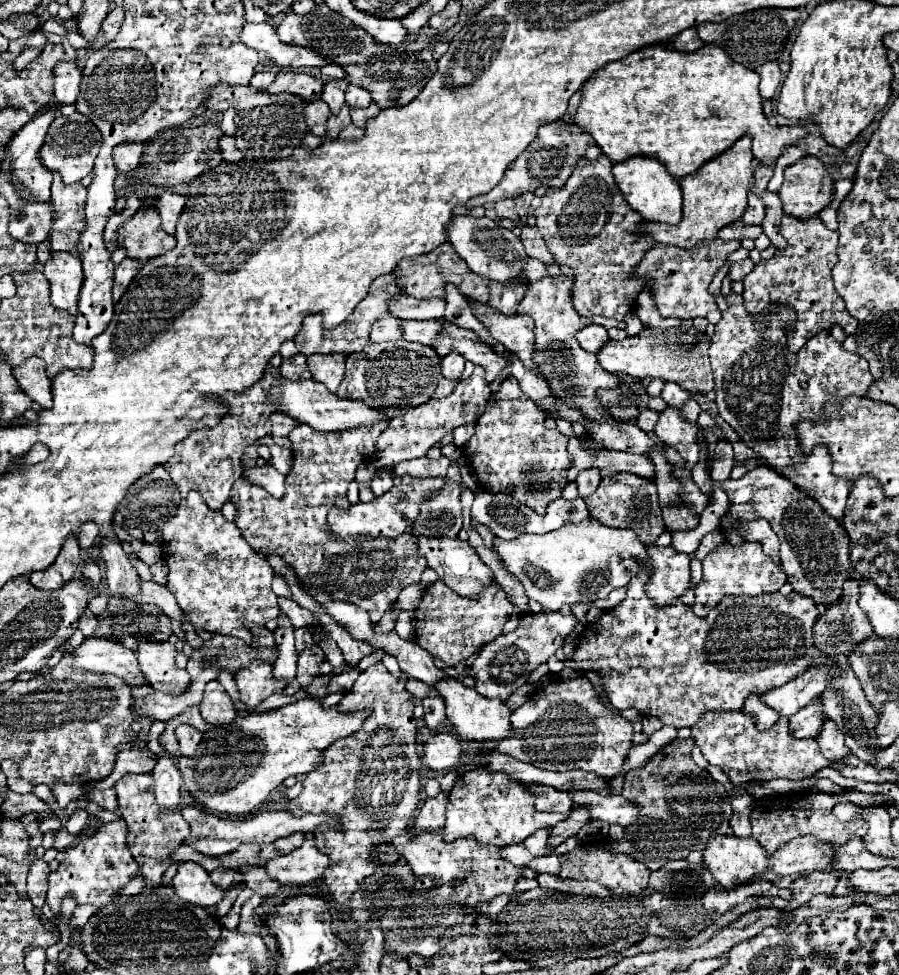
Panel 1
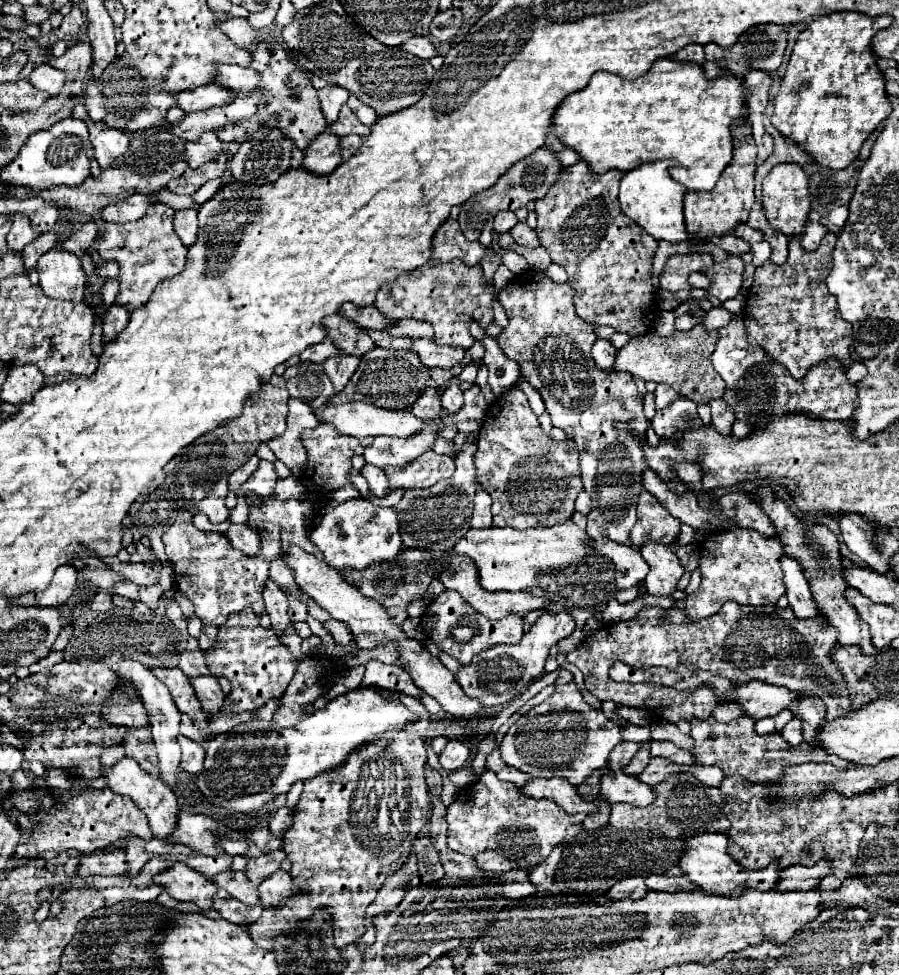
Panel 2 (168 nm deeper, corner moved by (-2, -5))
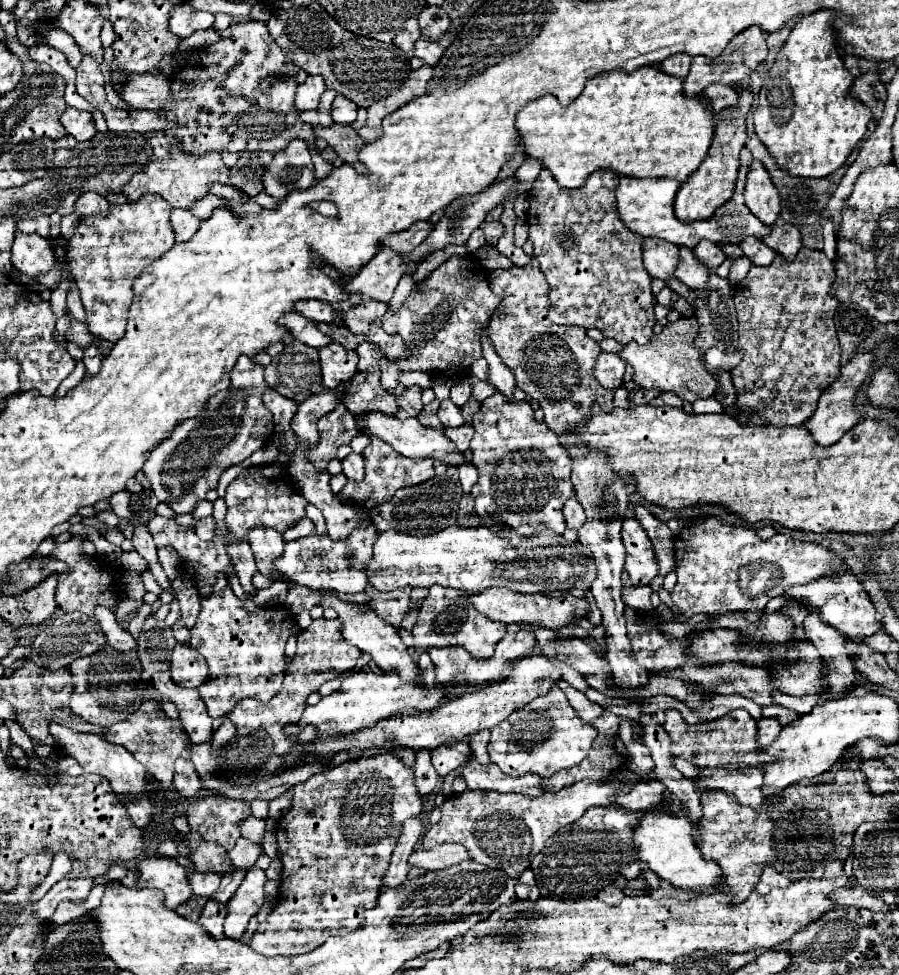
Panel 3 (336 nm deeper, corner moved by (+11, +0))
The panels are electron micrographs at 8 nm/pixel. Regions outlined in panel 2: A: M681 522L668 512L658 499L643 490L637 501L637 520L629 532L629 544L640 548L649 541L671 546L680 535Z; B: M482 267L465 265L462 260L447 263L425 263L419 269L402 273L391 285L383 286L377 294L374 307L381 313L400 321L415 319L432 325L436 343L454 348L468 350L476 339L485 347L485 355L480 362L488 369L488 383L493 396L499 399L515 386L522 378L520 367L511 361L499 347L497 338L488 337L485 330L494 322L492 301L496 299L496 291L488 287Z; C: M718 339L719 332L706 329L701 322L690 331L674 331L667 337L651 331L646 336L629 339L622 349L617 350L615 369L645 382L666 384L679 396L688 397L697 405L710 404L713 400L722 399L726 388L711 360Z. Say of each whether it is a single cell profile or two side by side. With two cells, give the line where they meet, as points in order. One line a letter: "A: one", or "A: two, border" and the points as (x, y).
A: one
B: two, border (484, 330), (473, 320), (468, 327), (471, 334), (476, 338)
C: one

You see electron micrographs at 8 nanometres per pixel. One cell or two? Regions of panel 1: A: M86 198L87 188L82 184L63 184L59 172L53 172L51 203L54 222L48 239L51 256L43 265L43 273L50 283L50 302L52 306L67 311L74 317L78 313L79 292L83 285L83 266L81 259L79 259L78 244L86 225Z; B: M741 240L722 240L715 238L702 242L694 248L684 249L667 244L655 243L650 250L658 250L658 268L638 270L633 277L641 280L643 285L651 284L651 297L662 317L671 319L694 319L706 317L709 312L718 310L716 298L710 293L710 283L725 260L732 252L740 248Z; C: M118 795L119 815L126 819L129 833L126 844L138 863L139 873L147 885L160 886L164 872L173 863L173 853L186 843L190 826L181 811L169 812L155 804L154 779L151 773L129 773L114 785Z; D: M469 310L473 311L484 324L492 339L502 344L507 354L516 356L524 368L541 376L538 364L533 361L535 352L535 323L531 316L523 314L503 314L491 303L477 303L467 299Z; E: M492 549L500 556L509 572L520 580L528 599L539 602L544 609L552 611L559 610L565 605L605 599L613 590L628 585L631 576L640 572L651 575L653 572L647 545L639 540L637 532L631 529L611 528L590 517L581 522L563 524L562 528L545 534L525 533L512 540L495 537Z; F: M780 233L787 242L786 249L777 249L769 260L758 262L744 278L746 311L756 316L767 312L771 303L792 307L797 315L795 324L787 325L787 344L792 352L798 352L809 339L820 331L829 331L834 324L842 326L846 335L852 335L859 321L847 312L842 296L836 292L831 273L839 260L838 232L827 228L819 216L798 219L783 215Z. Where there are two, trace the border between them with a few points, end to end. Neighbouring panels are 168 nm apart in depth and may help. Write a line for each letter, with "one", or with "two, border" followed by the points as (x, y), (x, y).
A: two, border (51, 253), (54, 251), (69, 251), (78, 256)
B: one
C: one
D: one
E: one
F: one

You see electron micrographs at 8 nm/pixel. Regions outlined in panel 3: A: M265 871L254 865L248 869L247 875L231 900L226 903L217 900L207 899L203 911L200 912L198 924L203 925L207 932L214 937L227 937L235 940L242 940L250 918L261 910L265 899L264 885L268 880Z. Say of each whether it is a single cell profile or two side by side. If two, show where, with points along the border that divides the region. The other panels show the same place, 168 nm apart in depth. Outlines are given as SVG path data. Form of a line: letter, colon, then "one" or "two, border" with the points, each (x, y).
A: two, border (226, 903), (225, 907), (227, 910), (223, 921), (224, 936)

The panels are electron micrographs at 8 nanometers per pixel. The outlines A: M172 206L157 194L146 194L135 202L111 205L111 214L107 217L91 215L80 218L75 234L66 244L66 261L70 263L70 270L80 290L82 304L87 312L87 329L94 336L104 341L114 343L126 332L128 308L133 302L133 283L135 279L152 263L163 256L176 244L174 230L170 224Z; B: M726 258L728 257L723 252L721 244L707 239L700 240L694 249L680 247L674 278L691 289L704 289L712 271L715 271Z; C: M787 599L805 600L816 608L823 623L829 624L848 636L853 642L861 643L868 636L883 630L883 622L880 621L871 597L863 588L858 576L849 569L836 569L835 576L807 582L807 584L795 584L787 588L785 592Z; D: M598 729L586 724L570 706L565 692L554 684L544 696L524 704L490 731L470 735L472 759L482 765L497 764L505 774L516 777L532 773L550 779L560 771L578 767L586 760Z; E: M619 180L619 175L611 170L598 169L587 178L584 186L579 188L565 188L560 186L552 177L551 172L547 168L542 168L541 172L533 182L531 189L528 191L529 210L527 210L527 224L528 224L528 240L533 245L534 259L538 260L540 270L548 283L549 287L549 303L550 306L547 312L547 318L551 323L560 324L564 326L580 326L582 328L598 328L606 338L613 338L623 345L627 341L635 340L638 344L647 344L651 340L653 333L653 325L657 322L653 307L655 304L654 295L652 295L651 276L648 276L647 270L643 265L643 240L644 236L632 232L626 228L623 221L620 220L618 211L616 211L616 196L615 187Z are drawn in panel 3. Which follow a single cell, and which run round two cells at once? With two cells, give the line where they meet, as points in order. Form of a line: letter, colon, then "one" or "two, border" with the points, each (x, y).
A: one
B: two, border (693, 249), (692, 252), (712, 270)
C: one
D: two, border (490, 731), (487, 753), (492, 762)
E: one

